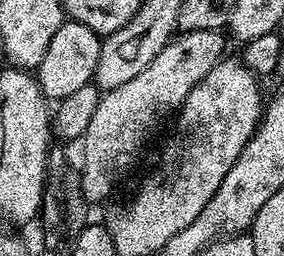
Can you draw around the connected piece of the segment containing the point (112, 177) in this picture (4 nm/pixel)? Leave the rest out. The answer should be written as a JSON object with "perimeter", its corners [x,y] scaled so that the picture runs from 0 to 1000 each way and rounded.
{"perimeter":[[[743,113],[739,121],[669,121],[637,125],[609,141],[556,215],[528,246],[528,262],[507,266],[472,309],[454,309],[430,324],[430,340],[356,359],[345,422],[335,426],[327,457],[317,465],[317,496],[303,496],[289,539],[296,566],[296,723],[289,719],[289,766],[299,789],[366,785],[394,754],[394,734],[447,684],[465,660],[465,641],[493,613],[493,578],[521,551],[521,531],[535,520],[549,473],[563,473],[577,453],[616,445],[630,430],[637,402],[669,371],[669,355],[725,289],[757,262],[792,219],[785,125]]]}

